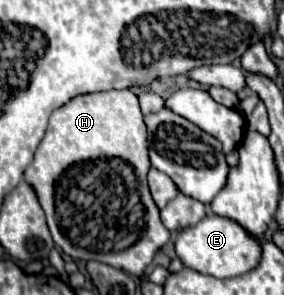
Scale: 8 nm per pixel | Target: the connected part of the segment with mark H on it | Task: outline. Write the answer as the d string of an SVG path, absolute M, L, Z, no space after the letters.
M111 89L77 95L51 113L47 133L35 151L33 163L25 169L23 179L33 187L45 211L55 245L69 257L83 261L95 259L123 269L125 273L141 275L157 249L171 239L171 233L163 227L159 209L147 189L149 167L147 129L143 113L139 111L137 95L131 89Z

